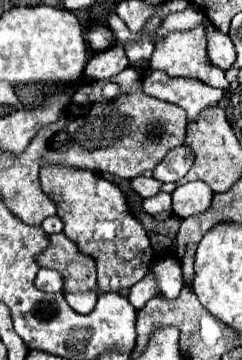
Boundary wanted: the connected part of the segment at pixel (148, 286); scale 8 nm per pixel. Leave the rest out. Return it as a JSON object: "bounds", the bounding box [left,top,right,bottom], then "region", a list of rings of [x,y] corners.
{"bounds":[127,273,155,311],"region":[[[147,273],[145,279],[141,279],[135,287],[129,289],[127,299],[129,299],[129,303],[131,303],[137,311],[143,309],[143,305],[155,295],[155,283],[153,283],[153,281],[155,281],[155,279],[151,277],[151,273]]]}

